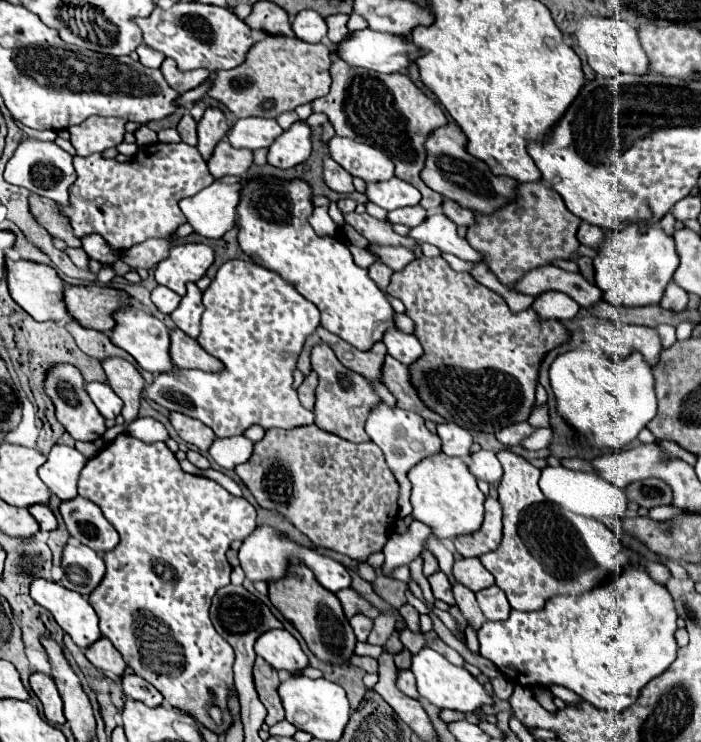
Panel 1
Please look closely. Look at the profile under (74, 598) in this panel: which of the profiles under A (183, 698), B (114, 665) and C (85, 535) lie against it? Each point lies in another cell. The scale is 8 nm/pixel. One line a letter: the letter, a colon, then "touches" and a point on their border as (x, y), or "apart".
A: touches (96, 615)
B: touches (92, 643)
C: apart

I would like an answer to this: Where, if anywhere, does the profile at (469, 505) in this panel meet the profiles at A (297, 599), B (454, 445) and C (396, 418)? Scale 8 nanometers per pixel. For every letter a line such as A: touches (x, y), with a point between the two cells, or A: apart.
A: apart
B: touches (453, 455)
C: touches (410, 482)

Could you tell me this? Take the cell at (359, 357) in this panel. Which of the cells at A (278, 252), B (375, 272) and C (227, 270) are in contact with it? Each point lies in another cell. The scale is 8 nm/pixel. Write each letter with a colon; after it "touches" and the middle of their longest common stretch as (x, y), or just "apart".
A: touches (347, 341)
B: apart
C: touches (303, 345)

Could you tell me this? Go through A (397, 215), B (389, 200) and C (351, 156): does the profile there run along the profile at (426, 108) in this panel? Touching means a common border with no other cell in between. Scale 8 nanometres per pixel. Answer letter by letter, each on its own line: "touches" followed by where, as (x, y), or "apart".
A: touches (423, 208)
B: touches (412, 185)
C: touches (372, 147)

